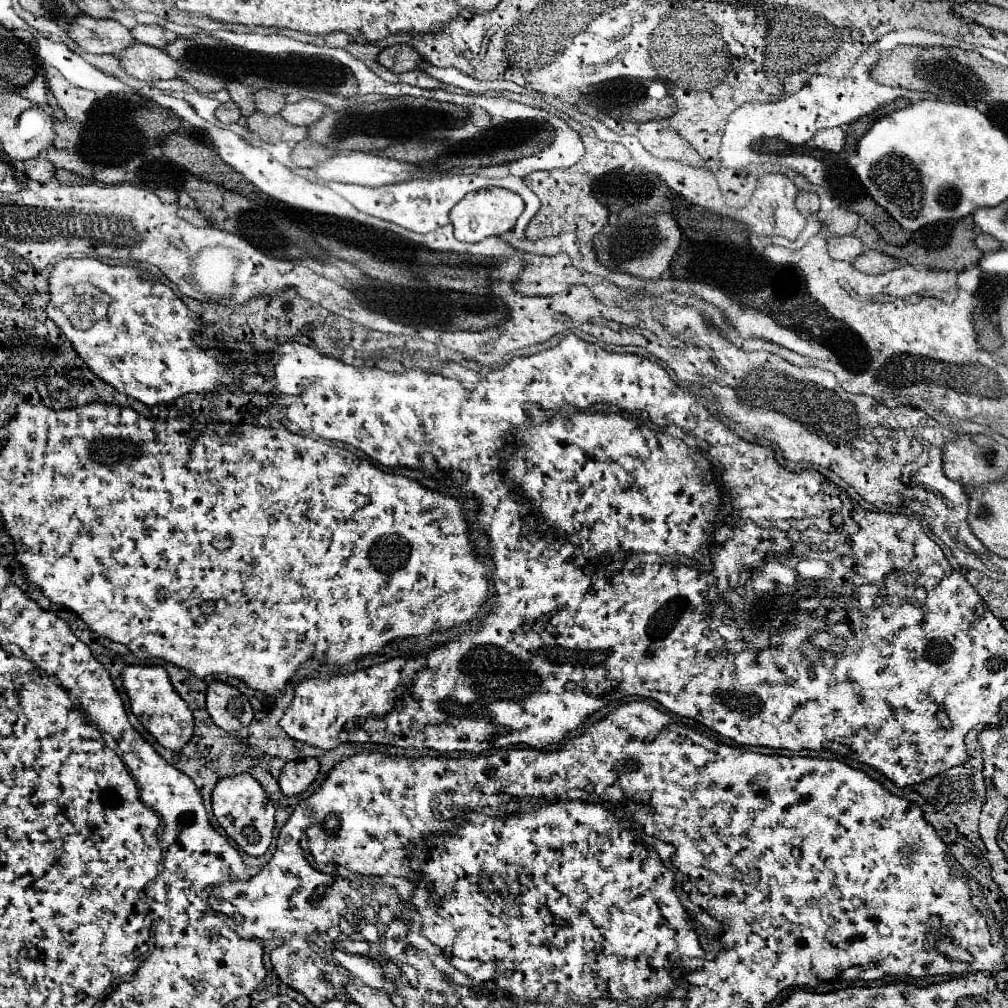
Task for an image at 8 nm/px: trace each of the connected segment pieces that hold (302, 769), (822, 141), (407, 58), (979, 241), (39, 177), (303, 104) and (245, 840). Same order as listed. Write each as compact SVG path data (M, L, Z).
M315 757L291 761L283 767L279 777L279 787L285 795L303 793L319 775L319 761Z
M835 127L835 129L821 129L821 131L815 133L813 141L815 141L815 147L819 147L823 151L839 153L843 149L843 143L845 143L845 133L839 127Z
M391 45L391 47L383 49L377 55L377 59L383 67L387 67L393 73L411 71L423 61L423 57L413 47L405 47L405 45Z
M979 233L979 235L975 237L975 247L977 247L981 253L991 253L991 251L1001 249L1001 243L999 243L999 241L995 241L991 235Z
M45 155L27 159L23 165L25 165L27 177L33 179L33 181L39 181L39 183L45 183L45 181L53 179L53 175L55 175L55 167L45 159Z
M301 99L297 103L291 103L291 105L285 105L281 109L281 117L291 123L291 125L311 125L315 123L315 119L321 119L321 115L327 113L327 107L313 101L313 99Z
M235 775L221 779L213 789L213 813L225 833L247 853L247 855L263 855L271 841L275 829L275 807L269 801L263 787L249 775Z

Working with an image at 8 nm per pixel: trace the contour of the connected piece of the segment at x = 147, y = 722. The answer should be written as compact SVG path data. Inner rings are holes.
M127 665L123 669L123 685L131 699L131 711L139 717L143 727L157 739L159 745L171 751L181 751L193 735L193 713L187 703L175 693L167 671L161 665L143 667L143 665Z

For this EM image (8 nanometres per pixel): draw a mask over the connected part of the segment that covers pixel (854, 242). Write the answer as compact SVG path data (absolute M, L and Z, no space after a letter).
M831 237L827 239L827 251L831 259L839 259L839 261L855 261L855 255L861 255L865 251L865 245L853 237Z

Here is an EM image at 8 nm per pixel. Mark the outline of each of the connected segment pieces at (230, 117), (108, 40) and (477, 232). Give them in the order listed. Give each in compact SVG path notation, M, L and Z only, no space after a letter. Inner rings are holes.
M231 101L219 105L217 111L215 111L215 117L217 117L221 123L237 123L237 121L241 119L239 109L237 109L235 103L231 103Z
M77 15L67 29L67 37L89 53L119 53L123 47L135 43L131 31L113 19L93 19Z
M489 187L489 189L479 189L473 193L467 193L453 209L451 209L451 223L455 227L455 237L459 241L483 241L485 237L499 237L515 227L517 217L523 213L525 203L519 195L507 189L499 187Z

